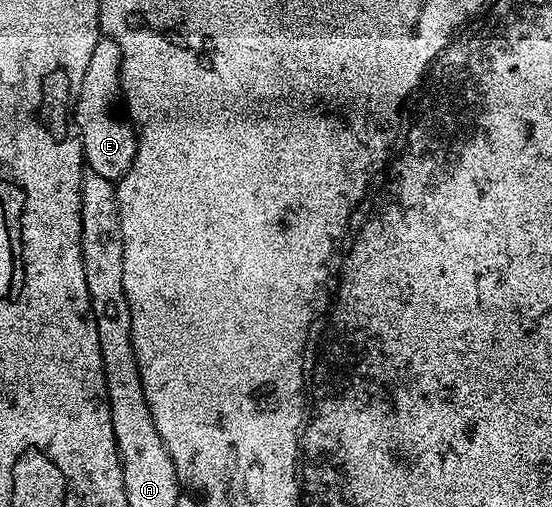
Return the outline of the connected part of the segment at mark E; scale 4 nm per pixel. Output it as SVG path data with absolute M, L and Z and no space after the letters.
M109 37L97 40L73 106L74 124L81 137L82 157L86 165L103 178L114 182L130 169L137 153L136 131L126 119L121 120L115 116L115 110L121 102L121 68L119 46Z

